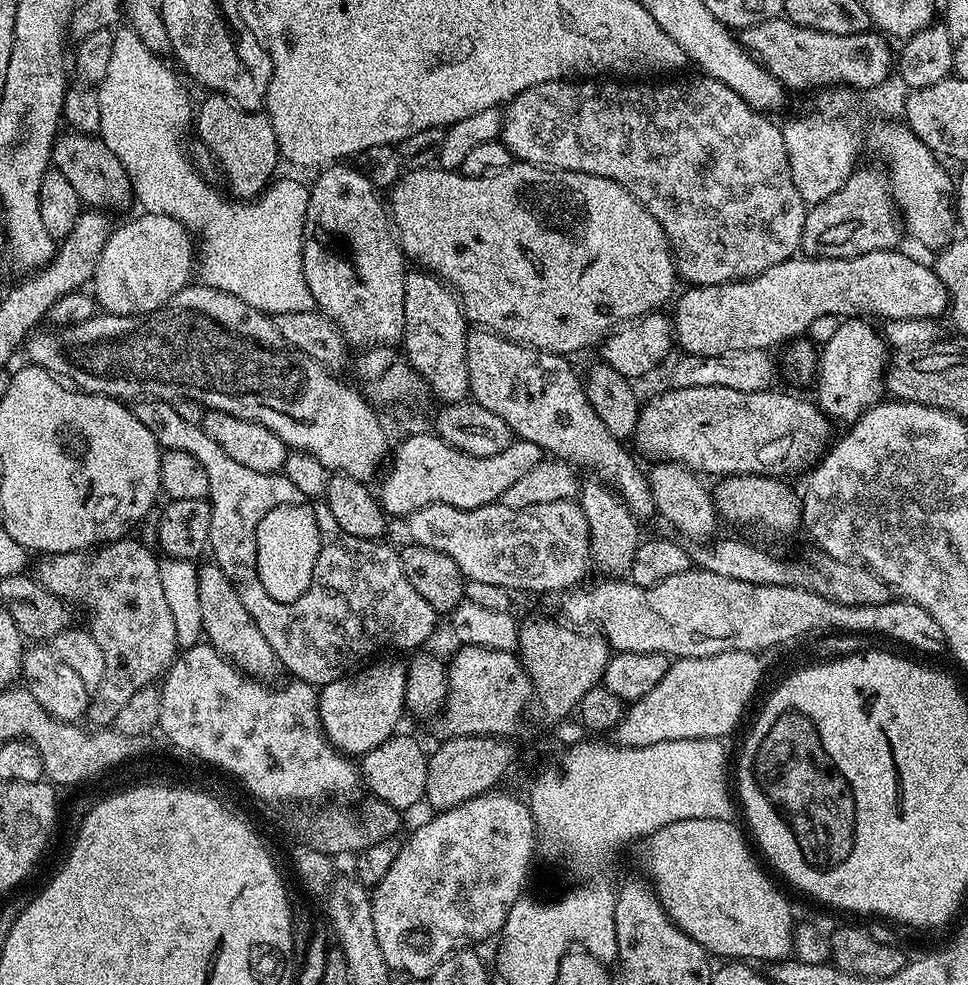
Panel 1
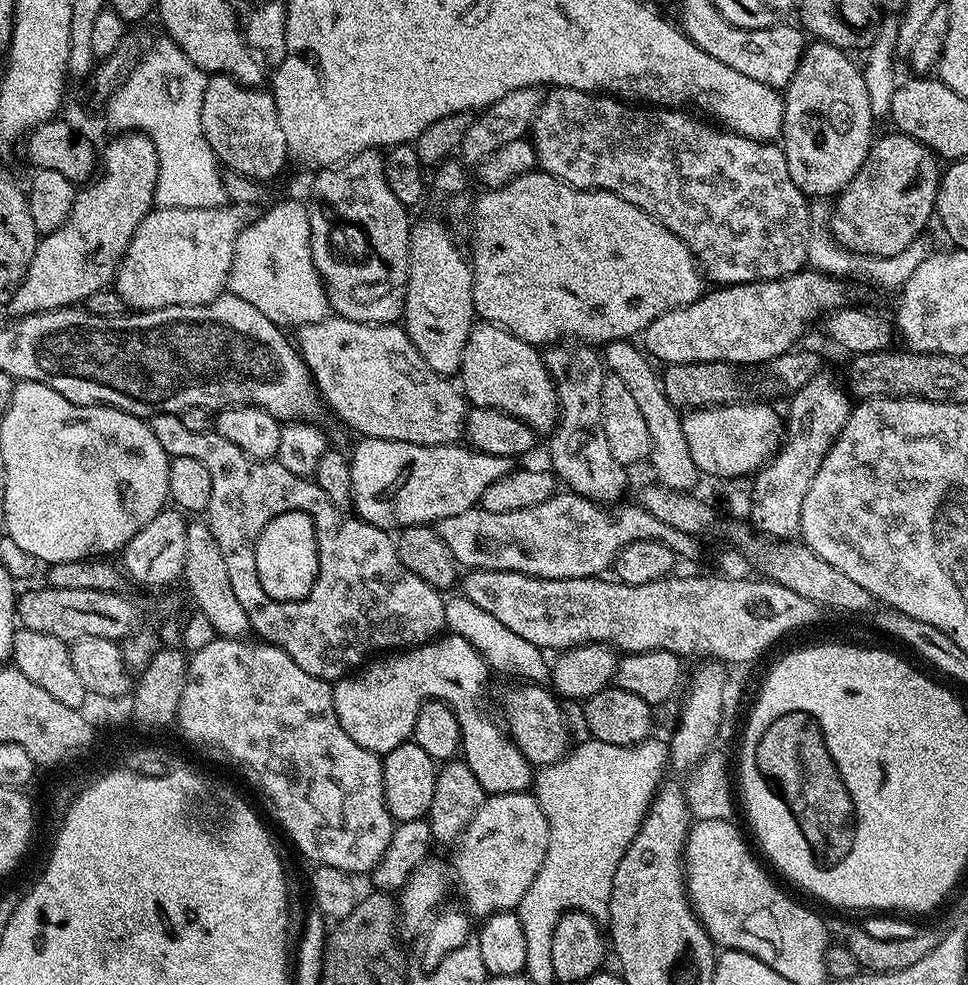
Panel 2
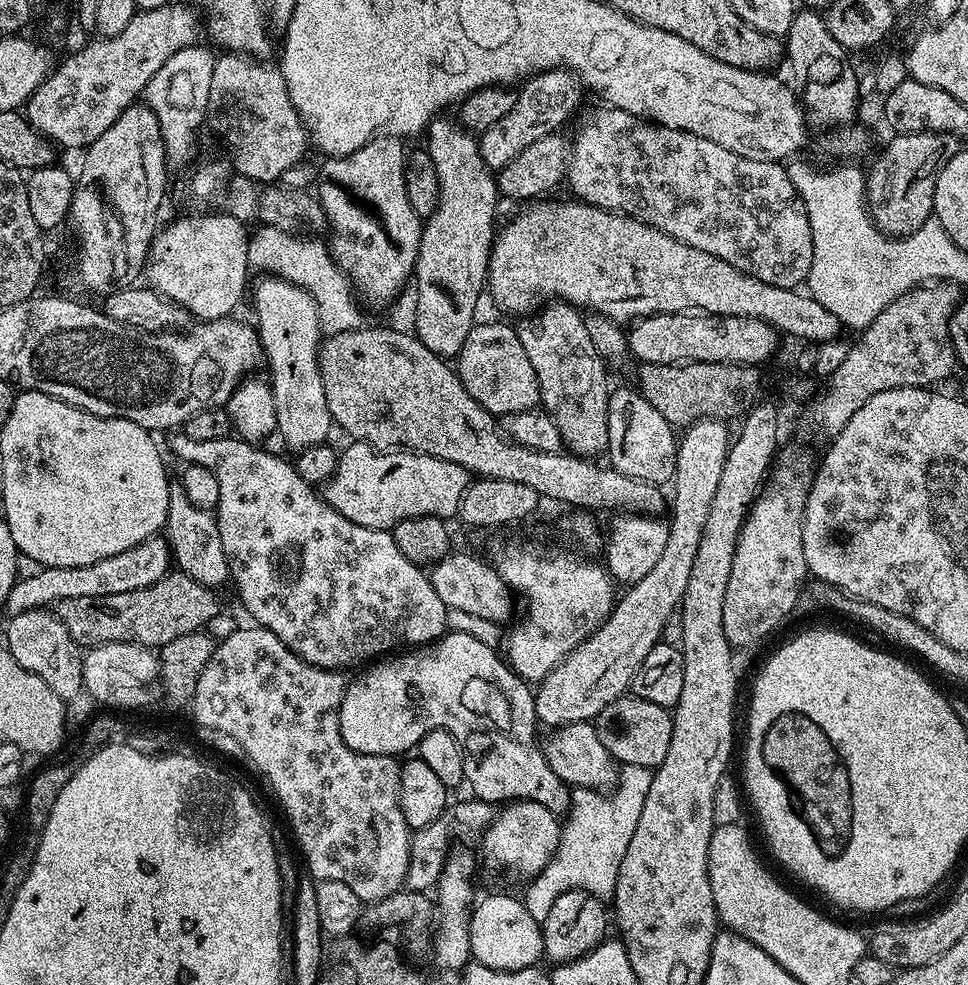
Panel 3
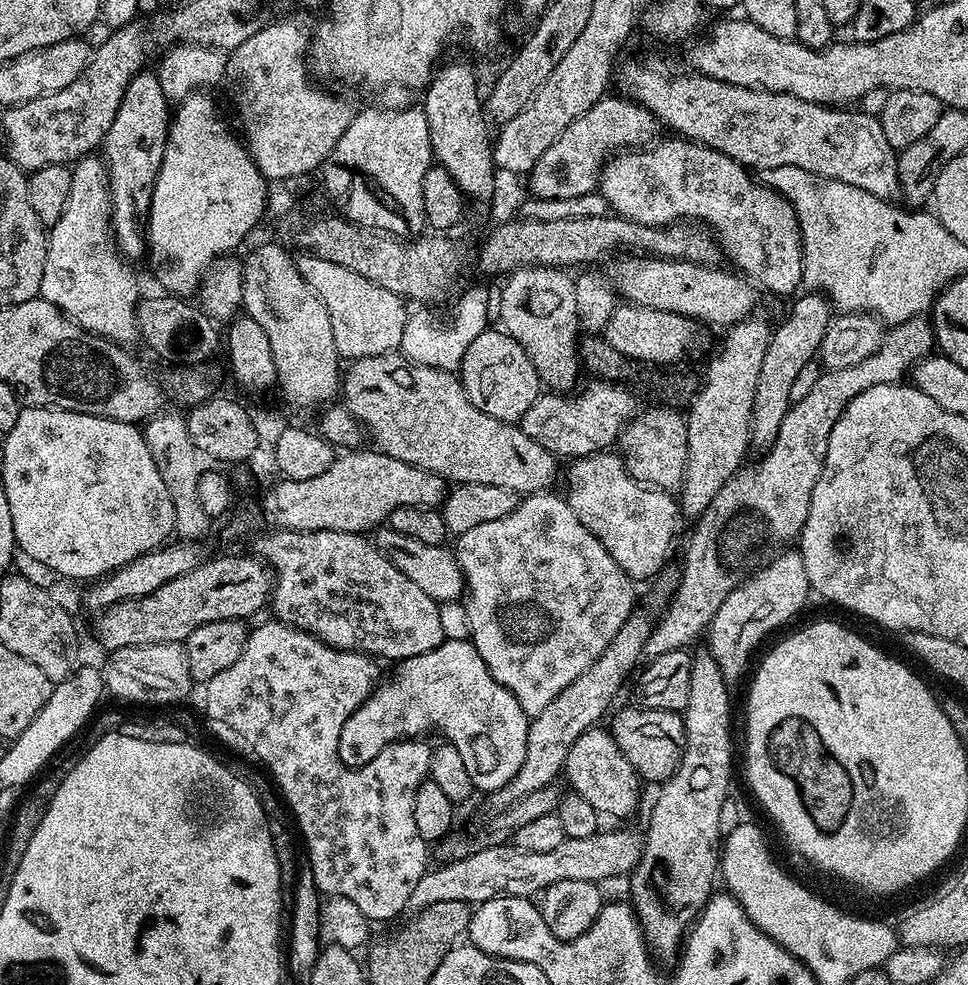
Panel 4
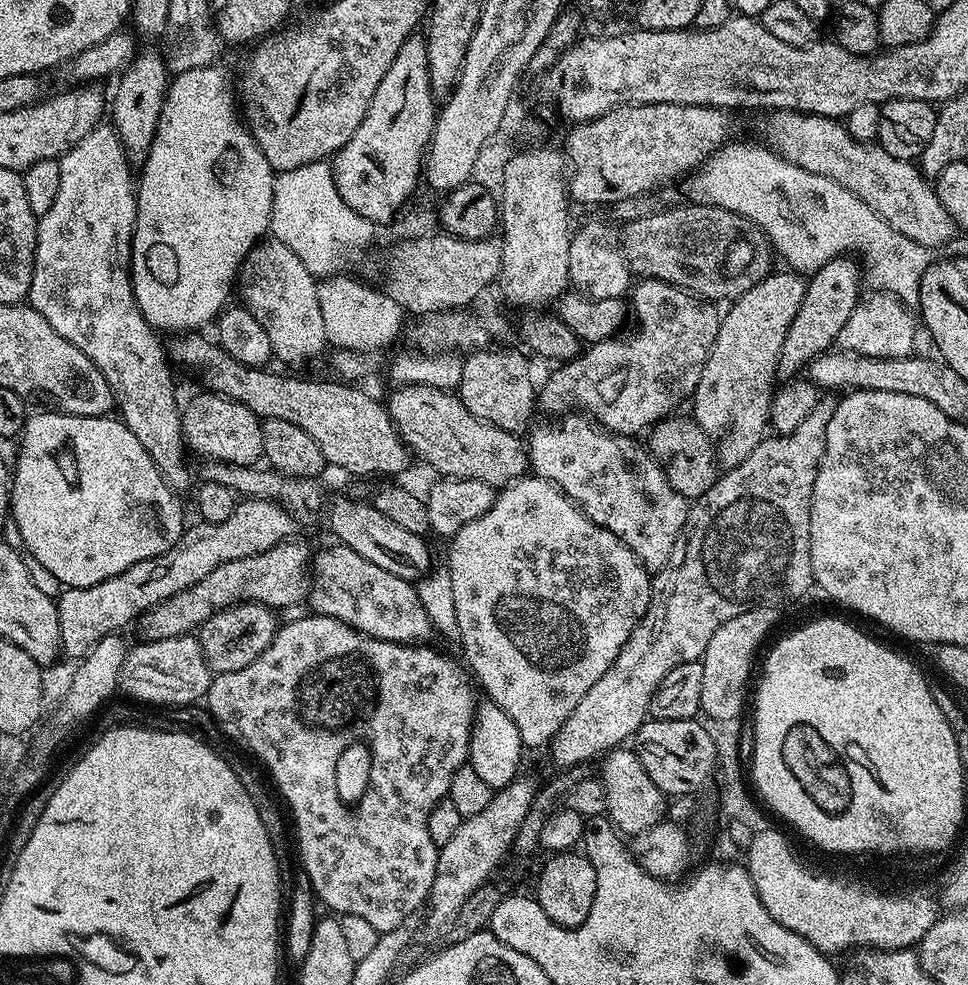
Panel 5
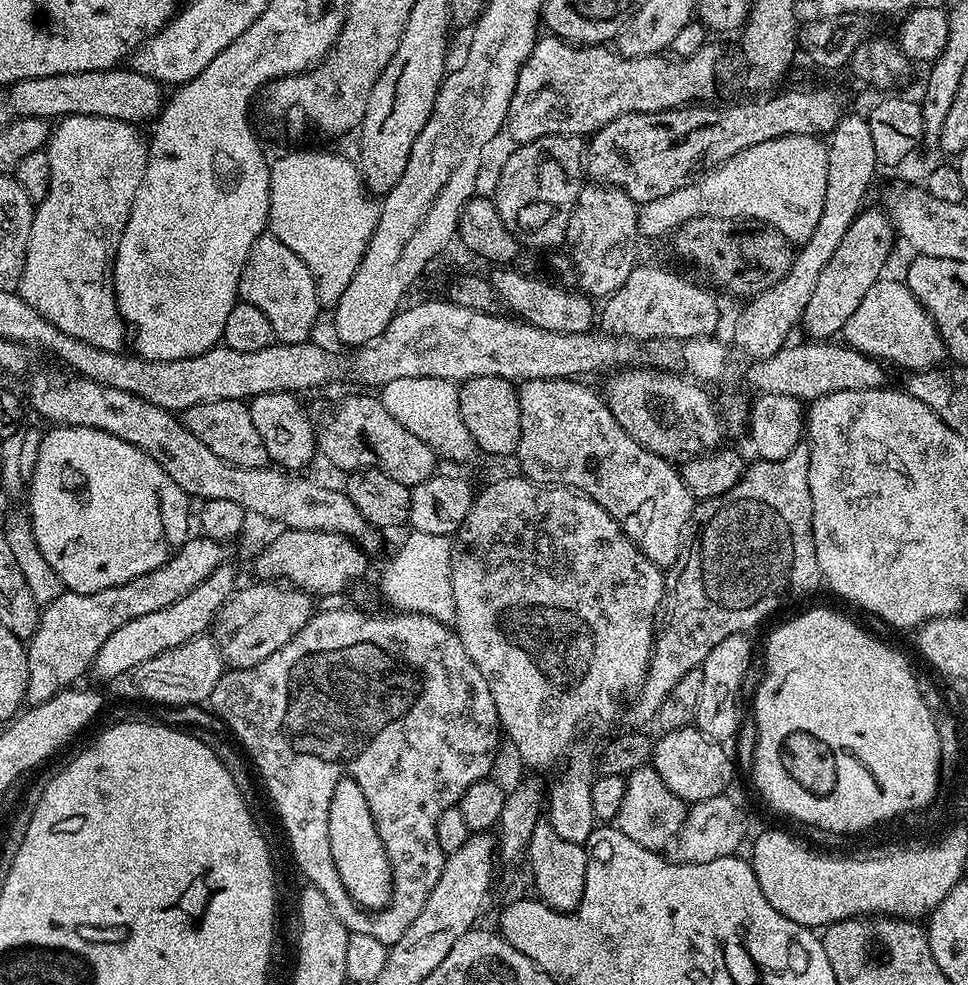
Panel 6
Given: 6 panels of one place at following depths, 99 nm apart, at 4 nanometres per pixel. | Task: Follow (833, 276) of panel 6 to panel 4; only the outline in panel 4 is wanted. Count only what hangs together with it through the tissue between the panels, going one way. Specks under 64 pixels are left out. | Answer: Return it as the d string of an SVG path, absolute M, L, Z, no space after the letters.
M815 290L807 294L809 296L797 295L791 301L793 304L788 317L780 325L772 328L772 337L766 348L766 355L762 358L762 370L758 370L758 390L754 390L754 406L750 422L753 449L767 450L774 442L774 438L778 438L782 418L786 418L788 409L794 403L791 398L794 378L806 362L817 359L818 353L824 347L824 335L828 324L834 319L834 309L827 296Z

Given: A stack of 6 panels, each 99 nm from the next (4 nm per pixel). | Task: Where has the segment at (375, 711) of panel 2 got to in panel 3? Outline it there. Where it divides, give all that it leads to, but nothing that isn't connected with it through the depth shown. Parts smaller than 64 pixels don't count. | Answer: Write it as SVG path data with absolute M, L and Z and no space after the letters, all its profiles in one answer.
M451 630L445 631L444 635L439 636L437 640L432 641L431 644L422 644L411 650L404 650L399 653L395 657L396 661L392 661L392 658L380 658L375 662L369 663L367 667L363 669L364 673L361 674L360 677L357 678L356 681L349 683L344 690L344 697L342 698L342 706L340 707L340 733L342 734L342 738L346 742L346 746L350 746L350 750L354 750L355 752L361 752L362 754L374 754L375 756L395 756L397 758L403 757L405 754L403 752L408 752L417 747L420 743L420 739L427 734L427 732L433 732L436 728L445 728L450 735L458 742L458 746L462 750L462 762L464 763L464 779L466 781L467 787L472 787L471 795L475 797L477 800L485 800L486 803L491 804L493 806L503 805L505 802L515 802L518 800L533 800L534 802L538 802L542 806L546 806L546 810L550 810L551 812L557 814L567 813L568 808L572 804L572 794L573 789L569 787L569 785L565 784L562 778L558 778L558 774L554 774L554 770L550 770L550 766L548 765L548 759L544 757L544 753L542 751L541 745L536 744L536 728L538 729L538 721L536 719L536 698L533 692L533 689L529 687L529 685L522 679L522 677L516 675L515 672L512 671L511 667L506 663L505 657L503 655L500 656L496 653L497 649L493 647L491 644L487 644L486 642L478 642L478 638L470 638L470 634L462 634L461 632L454 632Z

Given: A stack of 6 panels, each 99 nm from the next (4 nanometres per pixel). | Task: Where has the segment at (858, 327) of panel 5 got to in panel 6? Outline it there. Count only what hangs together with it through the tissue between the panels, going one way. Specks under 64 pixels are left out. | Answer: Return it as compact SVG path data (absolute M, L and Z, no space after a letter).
M878 279L874 282L874 286L870 286L870 290L866 290L866 298L862 298L862 302L858 302L858 310L854 310L854 314L850 314L850 318L846 321L842 333L843 343L847 344L849 348L856 348L862 354L881 362L887 362L889 365L891 365L890 363L897 364L900 368L908 368L907 370L937 367L941 363L940 359L945 359L946 349L944 339L941 338L940 332L936 328L936 323L930 318L928 311L920 305L918 298L914 298L907 283L900 281L899 284L896 280L888 279Z

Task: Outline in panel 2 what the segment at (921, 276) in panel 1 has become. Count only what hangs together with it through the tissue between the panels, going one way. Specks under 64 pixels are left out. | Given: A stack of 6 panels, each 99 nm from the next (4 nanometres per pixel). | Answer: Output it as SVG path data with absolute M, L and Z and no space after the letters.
M801 270L783 276L777 280L755 280L749 284L729 284L727 286L716 286L711 290L705 291L694 302L683 304L681 308L675 308L669 312L664 312L658 318L654 318L654 322L650 322L650 326L644 329L642 333L642 344L646 349L647 355L653 361L659 362L661 365L667 366L680 363L728 363L737 366L747 366L746 364L760 364L760 366L767 365L768 361L778 358L783 352L793 351L799 345L800 335L806 331L806 326L812 326L821 318L828 315L830 312L836 311L845 303L844 288L839 279L835 276L828 276L824 272L817 272L815 270Z

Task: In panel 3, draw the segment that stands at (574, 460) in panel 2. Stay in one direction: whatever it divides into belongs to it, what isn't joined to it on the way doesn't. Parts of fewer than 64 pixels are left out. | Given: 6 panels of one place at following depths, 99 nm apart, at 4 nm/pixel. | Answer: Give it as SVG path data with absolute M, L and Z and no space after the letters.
M548 302L535 314L529 315L521 324L515 325L518 338L522 342L522 350L526 350L526 358L530 358L530 366L534 366L534 374L538 374L538 390L543 411L560 431L563 447L573 456L596 458L596 455L607 449L607 404L610 393L606 362L594 350L594 342L590 342L590 333L586 331L586 322L581 309L563 302Z

